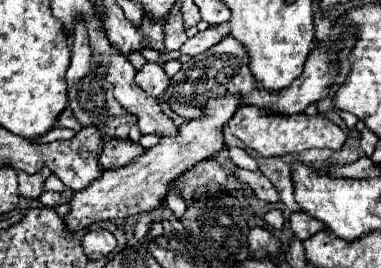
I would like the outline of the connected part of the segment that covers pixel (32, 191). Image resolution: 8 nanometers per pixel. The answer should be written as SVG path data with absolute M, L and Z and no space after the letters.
M43 168L37 174L19 172L19 194L25 196L25 198L39 198L41 196L41 186L49 176L51 176L49 168Z

